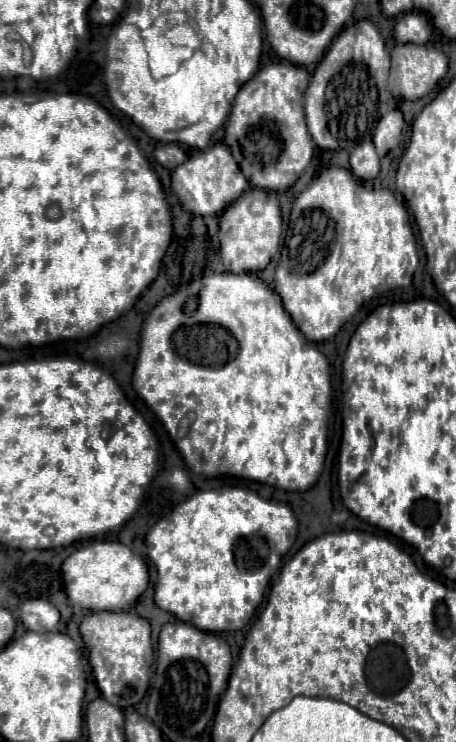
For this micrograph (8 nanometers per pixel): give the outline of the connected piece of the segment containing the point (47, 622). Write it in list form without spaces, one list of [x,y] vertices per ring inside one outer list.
[[[44,598],[26,600],[20,608],[20,620],[28,630],[52,632],[60,620],[60,612]]]

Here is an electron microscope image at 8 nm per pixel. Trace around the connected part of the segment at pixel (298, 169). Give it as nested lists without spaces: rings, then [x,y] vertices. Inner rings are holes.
[[[276,62],[264,66],[236,94],[232,112],[226,122],[224,142],[252,186],[284,192],[310,164],[314,142],[304,120],[306,86],[308,72],[302,66]]]

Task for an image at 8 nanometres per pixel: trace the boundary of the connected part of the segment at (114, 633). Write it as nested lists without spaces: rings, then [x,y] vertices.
[[[92,612],[82,618],[80,634],[88,648],[88,662],[104,700],[116,708],[136,706],[148,690],[154,656],[148,620],[130,612]]]

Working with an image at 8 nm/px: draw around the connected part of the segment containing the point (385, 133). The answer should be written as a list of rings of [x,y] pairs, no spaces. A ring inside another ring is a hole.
[[[392,110],[384,118],[380,118],[380,122],[376,124],[374,136],[372,136],[374,146],[376,146],[380,156],[384,156],[386,152],[398,148],[400,136],[402,136],[402,126],[404,126],[404,120],[402,120],[400,110]]]

